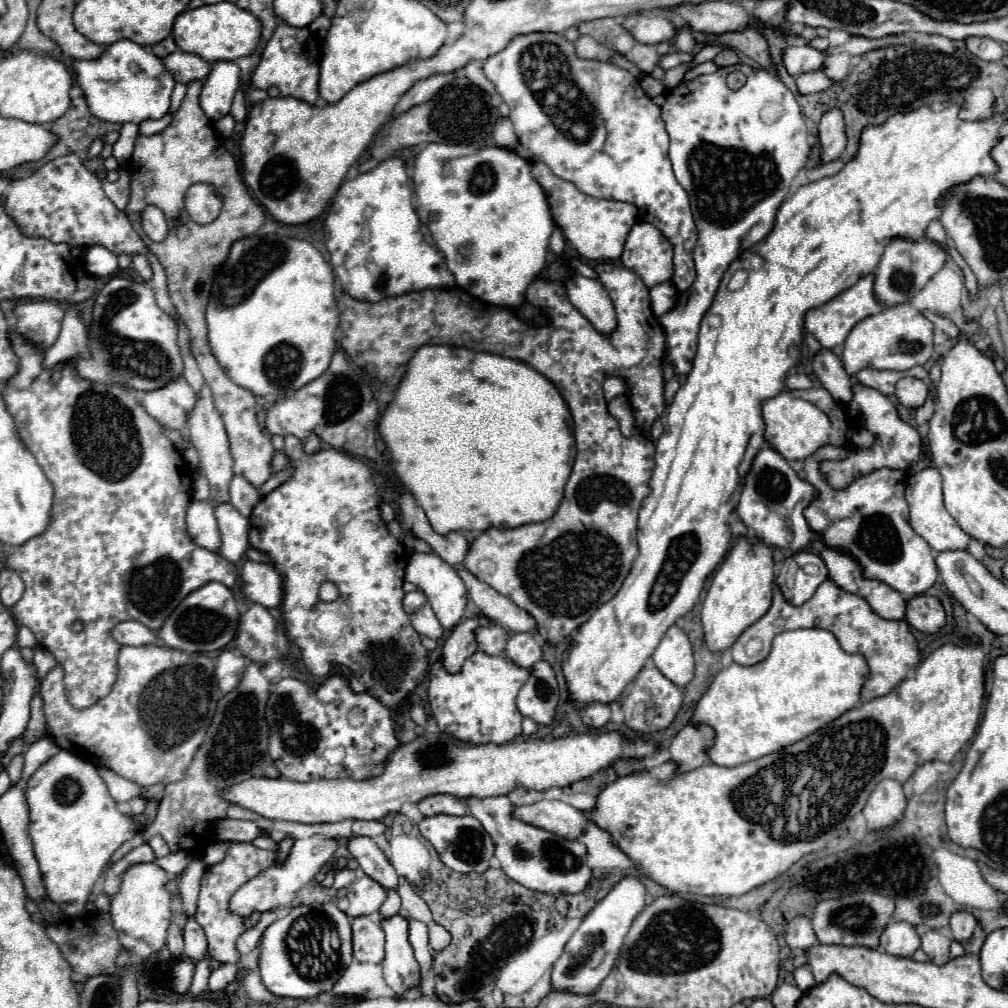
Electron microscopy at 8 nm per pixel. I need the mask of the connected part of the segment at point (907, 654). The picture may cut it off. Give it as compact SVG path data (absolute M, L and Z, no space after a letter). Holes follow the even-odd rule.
M825 579L817 587L815 595L801 607L789 605L783 599L781 591L775 589L773 591L773 603L771 603L769 611L757 623L753 623L749 629L745 629L741 633L741 637L733 643L733 647L731 647L733 661L739 663L739 665L755 665L755 663L763 661L769 655L771 641L777 633L783 633L783 631L789 631L789 629L801 629L801 627L823 627L823 629L835 633L835 637L839 639L841 647L847 653L865 655L865 659L869 663L869 669L871 669L871 677L863 685L863 691L861 691L863 699L873 699L873 697L887 695L919 663L917 641L911 635L905 621L889 621L889 619L879 617L863 597L853 595L849 591L843 591L831 579ZM751 639L761 641L761 651L757 655L749 655L747 649L745 649Z

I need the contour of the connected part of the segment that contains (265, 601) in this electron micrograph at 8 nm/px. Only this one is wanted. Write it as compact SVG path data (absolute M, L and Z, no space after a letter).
M247 559L241 569L245 595L263 607L277 607L283 599L283 579L269 563Z

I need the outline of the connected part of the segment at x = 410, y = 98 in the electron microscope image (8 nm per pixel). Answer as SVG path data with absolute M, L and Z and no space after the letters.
M449 73L449 75L433 75L433 77L429 77L429 79L417 81L417 83L401 97L401 101L399 101L397 107L393 109L391 117L397 117L397 115L405 113L405 111L409 111L411 107L415 107L415 105L419 105L419 103L427 103L427 101L429 101L443 85L447 85L453 77L455 77L455 75Z

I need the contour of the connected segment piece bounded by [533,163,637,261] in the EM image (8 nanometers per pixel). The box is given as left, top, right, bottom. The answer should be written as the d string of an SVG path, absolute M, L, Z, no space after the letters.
M535 163L533 165L533 177L537 179L537 183L547 193L547 201L549 201L555 223L559 225L565 239L569 241L569 245L573 249L577 249L579 255L583 255L587 259L593 259L593 261L619 259L619 255L623 253L627 233L635 225L635 217L637 217L637 207L635 205L589 197L589 195L581 193L573 183L563 181L557 175L553 175L551 169L545 163Z

